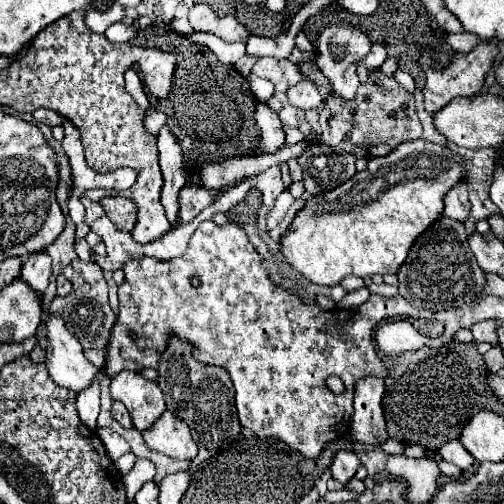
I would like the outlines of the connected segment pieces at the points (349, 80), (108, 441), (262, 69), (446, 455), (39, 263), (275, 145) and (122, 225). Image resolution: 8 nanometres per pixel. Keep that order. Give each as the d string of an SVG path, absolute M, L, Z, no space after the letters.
M332 24L328 28L322 30L320 38L318 38L318 66L322 70L322 74L332 80L334 90L338 96L346 98L346 100L354 100L356 98L356 90L358 90L358 76L356 76L356 62L360 58L364 58L370 52L370 40L366 34L362 34L360 30L352 28L352 26L338 26Z
M98 428L98 436L104 442L106 452L112 462L116 462L120 456L130 452L130 444L120 434L116 434L112 428Z
M268 56L260 58L260 60L254 64L252 74L270 80L270 82L274 84L274 90L276 90L276 92L286 92L290 86L294 86L296 82L304 80L296 64L286 62L286 60L268 58Z
M450 440L448 444L444 444L440 448L438 454L442 456L442 460L446 460L446 462L462 468L462 470L468 470L474 464L472 456L466 452L466 448L460 444L460 440Z
M46 252L30 254L22 264L22 280L38 294L44 294L50 282L50 256Z
M266 104L256 106L256 122L262 130L262 144L260 152L276 152L284 146L284 132L278 120L278 114L272 112Z
M122 196L102 198L100 204L104 206L108 218L120 231L131 232L136 226L138 210L136 210L136 204L132 204L130 198L122 198Z

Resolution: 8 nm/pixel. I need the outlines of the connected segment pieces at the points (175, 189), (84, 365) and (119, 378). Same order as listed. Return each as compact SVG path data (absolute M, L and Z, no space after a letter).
M164 126L158 136L158 162L162 168L164 176L164 188L162 188L162 204L166 210L166 216L172 224L172 228L178 226L178 214L180 214L180 204L178 204L178 194L188 182L188 172L184 170L184 158L182 150L174 138L174 134Z
M46 314L46 368L56 384L80 392L96 376L96 368L82 352L82 344L68 332L64 320L54 314Z
M120 372L110 382L110 394L130 412L132 424L138 430L152 428L154 420L166 410L160 386L136 372Z

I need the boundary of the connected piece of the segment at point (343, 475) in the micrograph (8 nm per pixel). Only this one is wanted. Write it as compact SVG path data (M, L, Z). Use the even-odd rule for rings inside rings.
M338 450L336 456L334 456L334 462L332 462L330 470L332 470L332 476L338 482L346 484L354 476L358 464L360 464L360 460L356 458L354 452L350 452L350 450Z

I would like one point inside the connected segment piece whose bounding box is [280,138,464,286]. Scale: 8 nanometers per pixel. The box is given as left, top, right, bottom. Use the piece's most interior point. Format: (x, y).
(366, 226)

